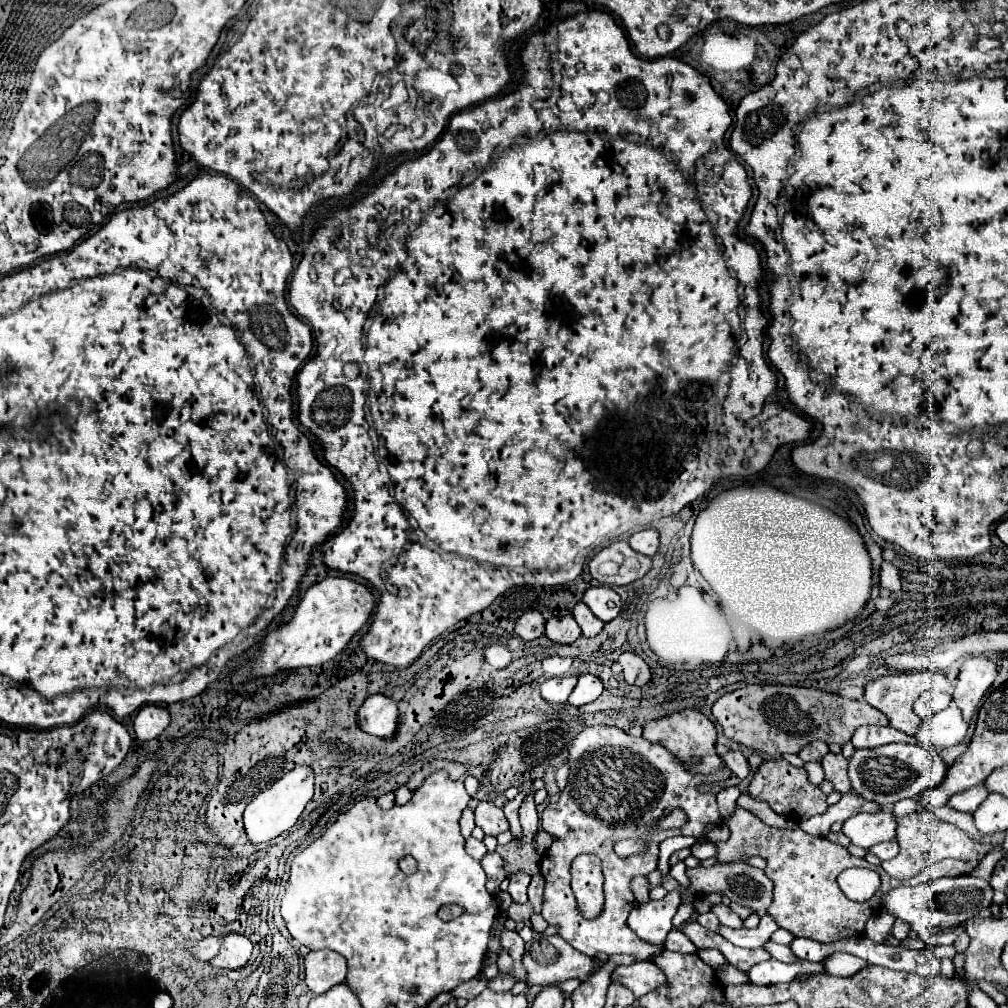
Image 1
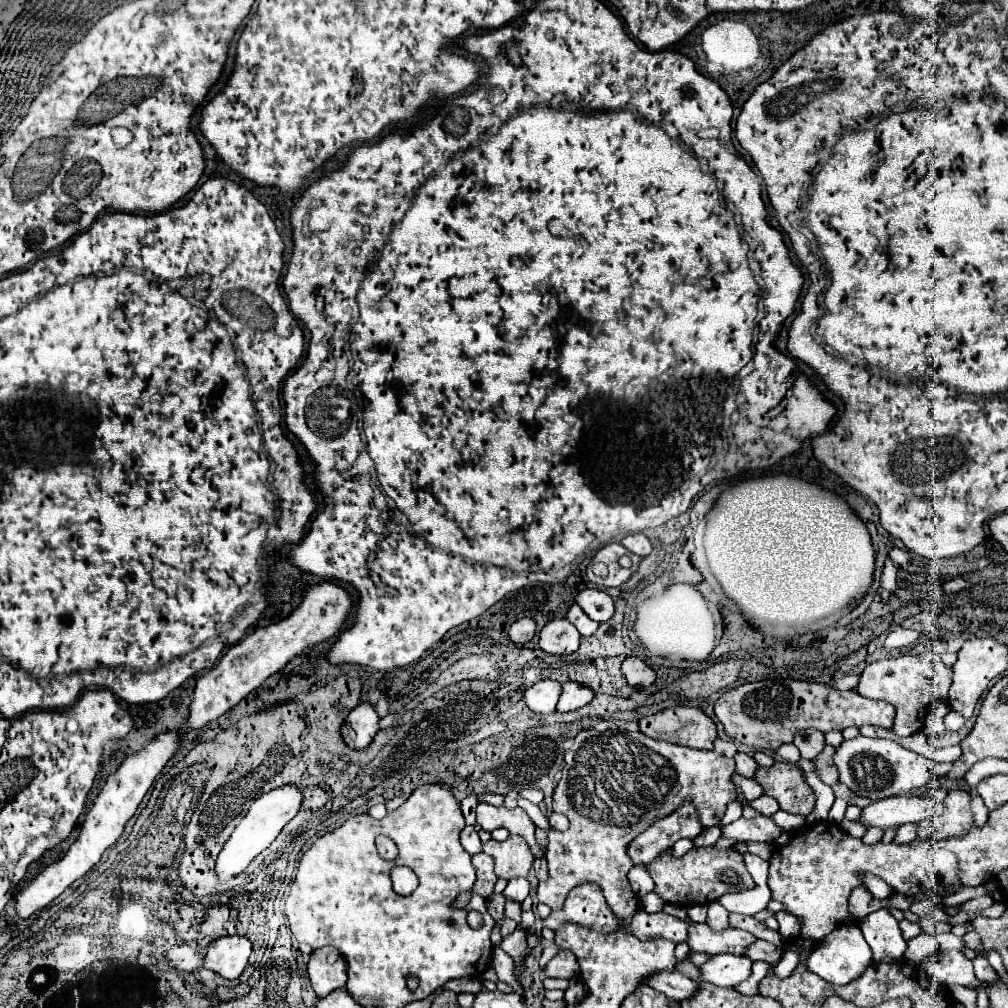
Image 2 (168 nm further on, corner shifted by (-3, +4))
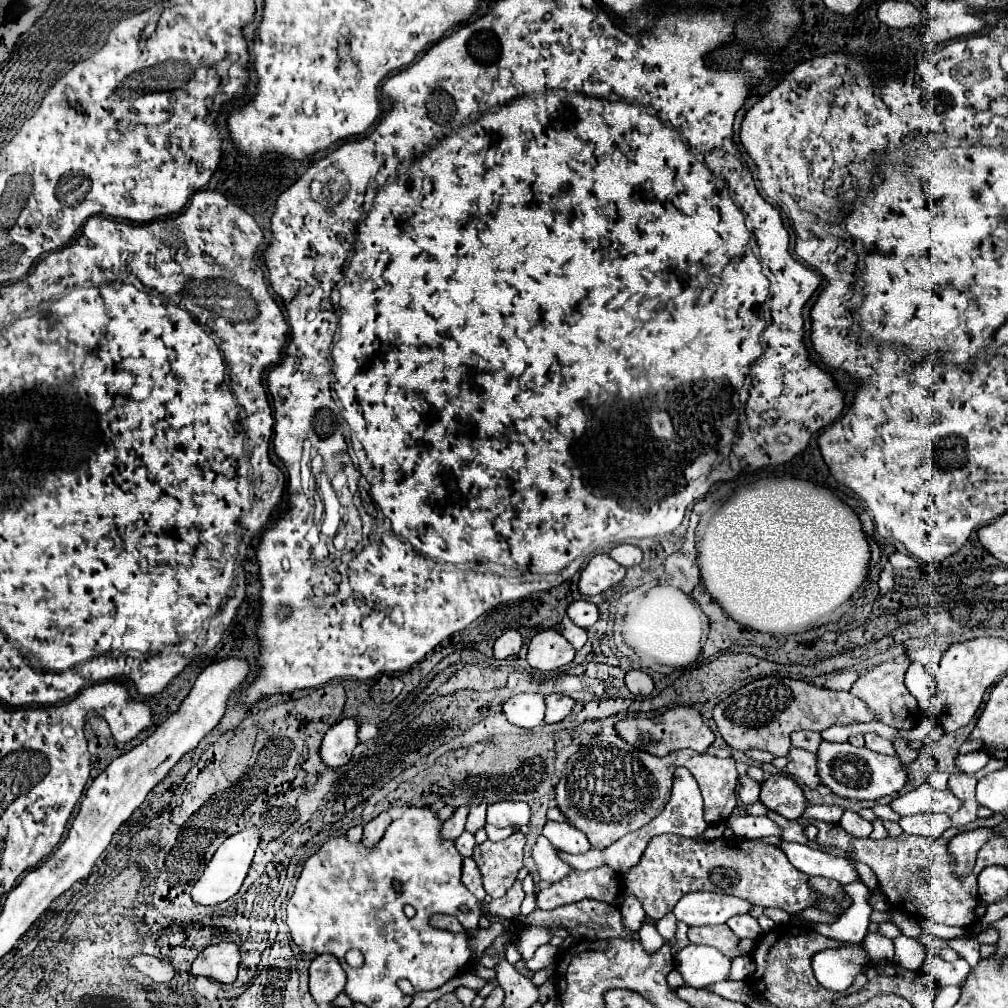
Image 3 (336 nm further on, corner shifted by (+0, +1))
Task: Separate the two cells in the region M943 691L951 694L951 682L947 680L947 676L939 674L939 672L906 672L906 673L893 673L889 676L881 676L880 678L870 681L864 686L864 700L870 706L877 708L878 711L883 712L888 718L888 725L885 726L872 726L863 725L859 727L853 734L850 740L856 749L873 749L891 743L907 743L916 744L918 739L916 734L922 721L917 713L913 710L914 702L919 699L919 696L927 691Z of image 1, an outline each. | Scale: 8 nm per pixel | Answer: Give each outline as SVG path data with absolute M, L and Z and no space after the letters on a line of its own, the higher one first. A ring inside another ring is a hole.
M906 672L893 673L889 676L881 676L880 678L870 681L864 686L864 700L870 706L877 708L878 711L883 712L888 718L888 725L896 730L901 730L909 736L916 736L922 721L917 713L913 710L914 702L919 699L919 696L927 691L943 691L951 694L951 682L947 680L947 676L939 674L939 672Z
M863 725L854 732L850 741L856 749L873 749L891 743L918 743L916 736L909 736L901 730L891 728L889 725Z

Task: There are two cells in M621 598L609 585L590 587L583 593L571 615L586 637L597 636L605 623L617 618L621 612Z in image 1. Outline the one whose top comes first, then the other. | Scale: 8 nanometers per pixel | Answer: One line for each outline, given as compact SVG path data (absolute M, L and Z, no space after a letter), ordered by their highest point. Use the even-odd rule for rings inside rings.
M609 585L590 587L583 593L582 601L597 618L605 623L617 618L622 604L619 593Z
M578 601L571 615L581 628L582 635L586 637L597 636L605 626L605 622L597 618L583 601Z

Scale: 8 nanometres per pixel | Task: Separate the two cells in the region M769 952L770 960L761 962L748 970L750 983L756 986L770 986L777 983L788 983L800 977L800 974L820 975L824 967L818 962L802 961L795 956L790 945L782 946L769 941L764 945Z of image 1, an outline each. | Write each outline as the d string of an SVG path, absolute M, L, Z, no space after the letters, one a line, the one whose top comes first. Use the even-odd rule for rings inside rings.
M769 941L769 943L764 945L764 949L777 961L786 962L786 964L802 962L799 957L795 956L793 950L790 950L790 945L782 946L781 944L775 944L775 942Z
M775 958L761 962L748 970L750 983L756 986L770 986L777 983L788 983L800 977L800 974L820 975L824 967L818 962L802 961L794 964L786 964Z

